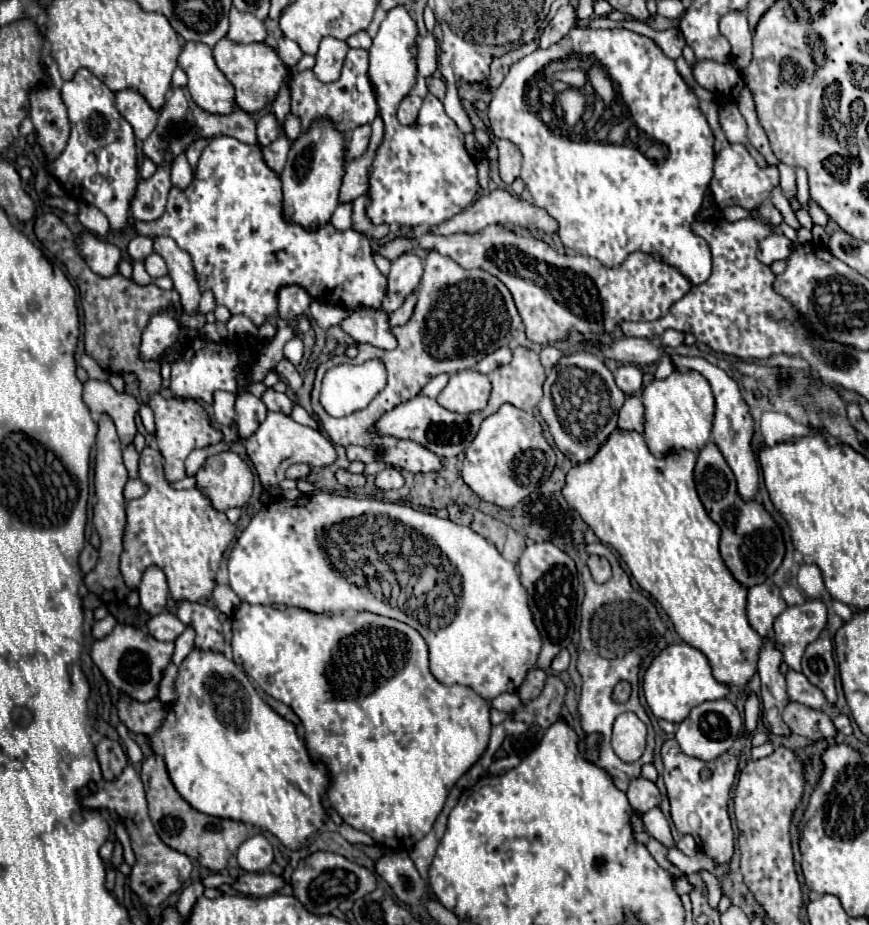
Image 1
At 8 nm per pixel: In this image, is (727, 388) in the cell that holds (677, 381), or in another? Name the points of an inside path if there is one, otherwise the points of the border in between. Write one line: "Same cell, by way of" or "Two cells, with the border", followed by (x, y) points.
Two cells, with the border (675, 369), (681, 371), (695, 370), (708, 380), (715, 398), (715, 418), (711, 441)

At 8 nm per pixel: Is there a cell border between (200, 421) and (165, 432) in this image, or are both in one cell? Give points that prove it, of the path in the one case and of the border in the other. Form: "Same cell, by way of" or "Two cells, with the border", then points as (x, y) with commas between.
Same cell, by way of (170, 435)

